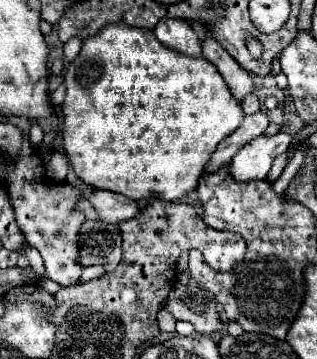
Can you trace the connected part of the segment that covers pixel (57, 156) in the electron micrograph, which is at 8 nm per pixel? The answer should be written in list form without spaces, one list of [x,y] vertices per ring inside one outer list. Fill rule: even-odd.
[[[55,152],[51,162],[47,164],[47,178],[53,178],[53,180],[61,182],[61,180],[67,178],[67,170],[69,170],[67,158],[61,152]]]

